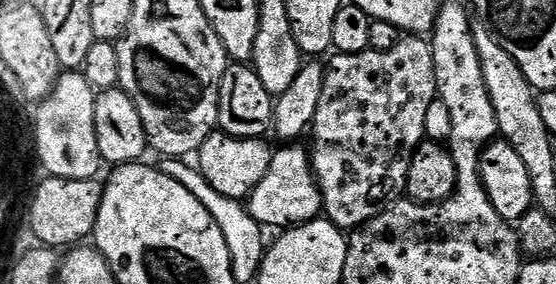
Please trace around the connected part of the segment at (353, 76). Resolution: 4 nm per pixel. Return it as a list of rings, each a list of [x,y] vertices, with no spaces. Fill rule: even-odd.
[[[421,36],[402,37],[390,51],[377,51],[368,48],[361,54],[341,54],[337,52],[329,60],[330,62],[327,62],[325,66],[323,92],[319,92],[319,108],[315,108],[315,120],[311,127],[311,135],[313,134],[314,138],[313,146],[311,145],[311,165],[313,176],[317,179],[317,186],[321,190],[324,217],[341,227],[342,231],[353,232],[364,226],[366,222],[370,222],[375,216],[384,214],[394,202],[406,193],[405,185],[407,184],[407,172],[411,168],[411,156],[417,145],[426,141],[427,108],[431,108],[431,104],[437,98],[435,60],[433,59],[432,45]]]

